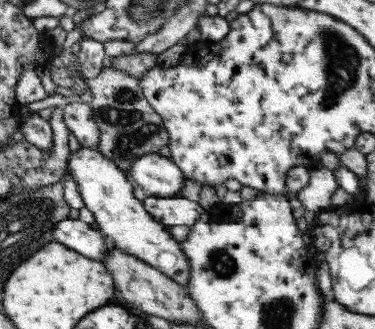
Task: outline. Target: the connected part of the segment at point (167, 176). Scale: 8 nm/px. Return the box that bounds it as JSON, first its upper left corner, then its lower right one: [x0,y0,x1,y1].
[131,153,185,197]

